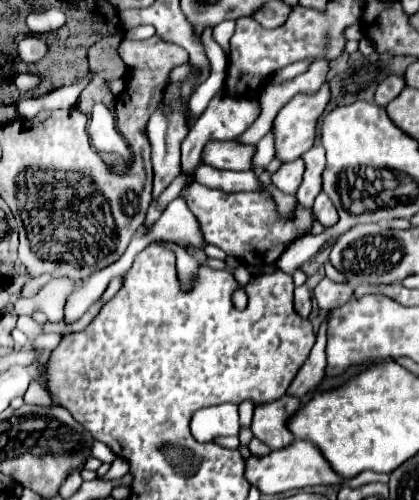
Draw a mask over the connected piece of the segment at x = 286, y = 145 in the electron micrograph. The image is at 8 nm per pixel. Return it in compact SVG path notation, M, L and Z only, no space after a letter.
M324 83L322 89L314 95L296 95L292 101L288 101L276 115L274 123L272 123L272 135L274 135L274 157L280 159L282 163L288 163L288 161L296 161L302 153L306 153L312 145L314 145L314 139L316 139L316 121L318 117L322 115L324 107L328 105L330 101L330 91L328 91L328 85Z

